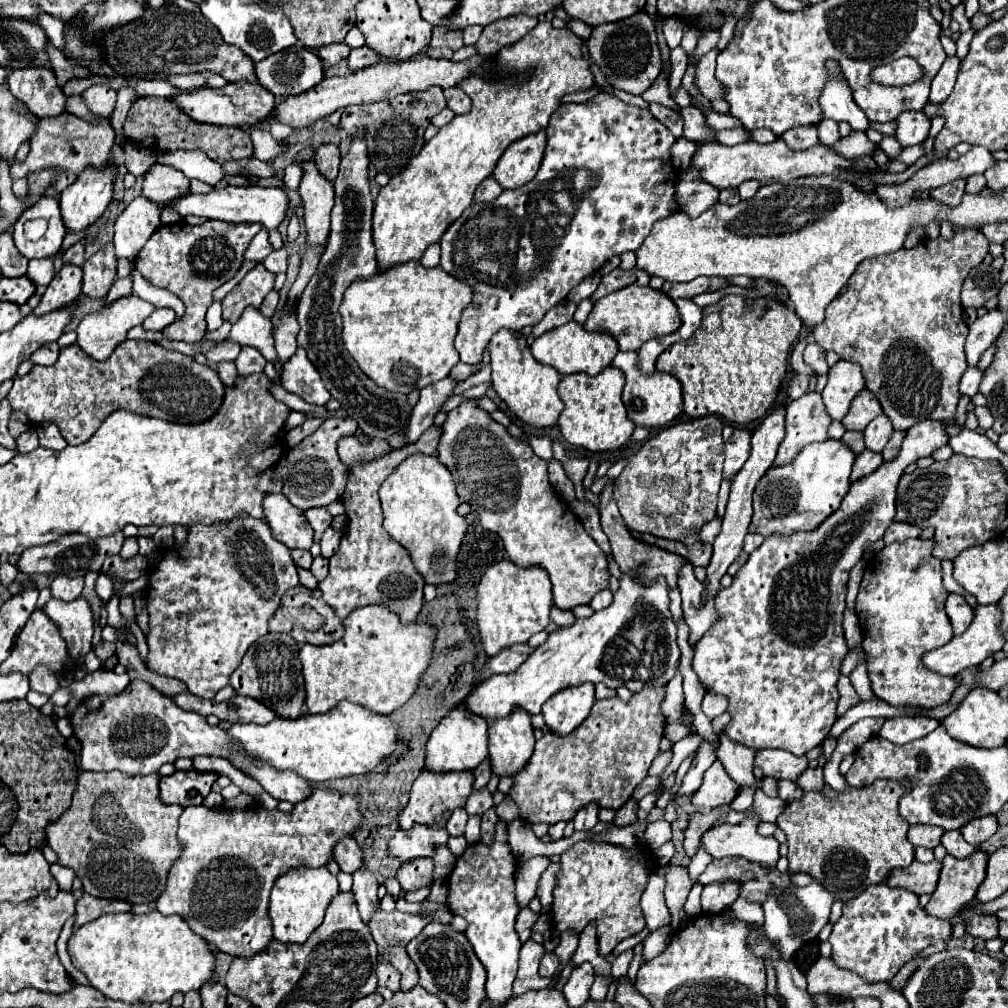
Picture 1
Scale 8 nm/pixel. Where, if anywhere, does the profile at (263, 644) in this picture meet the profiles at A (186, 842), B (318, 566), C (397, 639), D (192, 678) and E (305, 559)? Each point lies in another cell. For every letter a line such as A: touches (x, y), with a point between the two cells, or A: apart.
A: apart
B: apart
C: touches (302, 678)
D: touches (243, 656)
E: apart

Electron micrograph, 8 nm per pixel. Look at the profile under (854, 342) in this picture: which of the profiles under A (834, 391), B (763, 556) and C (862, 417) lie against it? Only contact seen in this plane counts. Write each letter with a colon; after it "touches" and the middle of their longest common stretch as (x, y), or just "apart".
A: touches (860, 368)
B: touches (924, 419)
C: touches (875, 397)

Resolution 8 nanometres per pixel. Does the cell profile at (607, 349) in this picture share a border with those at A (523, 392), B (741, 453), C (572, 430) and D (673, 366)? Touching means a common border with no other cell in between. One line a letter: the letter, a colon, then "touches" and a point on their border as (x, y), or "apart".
A: touches (544, 363)
B: apart
C: touches (586, 373)
D: apart

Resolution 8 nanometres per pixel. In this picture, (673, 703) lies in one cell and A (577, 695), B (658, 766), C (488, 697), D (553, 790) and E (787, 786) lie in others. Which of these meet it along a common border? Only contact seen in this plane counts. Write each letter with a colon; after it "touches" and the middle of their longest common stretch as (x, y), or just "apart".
A: apart
B: apart
C: touches (671, 679)
D: touches (660, 707)
E: apart

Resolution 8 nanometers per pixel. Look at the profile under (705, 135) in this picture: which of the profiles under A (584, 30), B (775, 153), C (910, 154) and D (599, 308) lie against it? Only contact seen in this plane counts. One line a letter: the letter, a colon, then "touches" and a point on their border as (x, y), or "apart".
A: apart
B: touches (707, 141)
C: apart
D: apart

